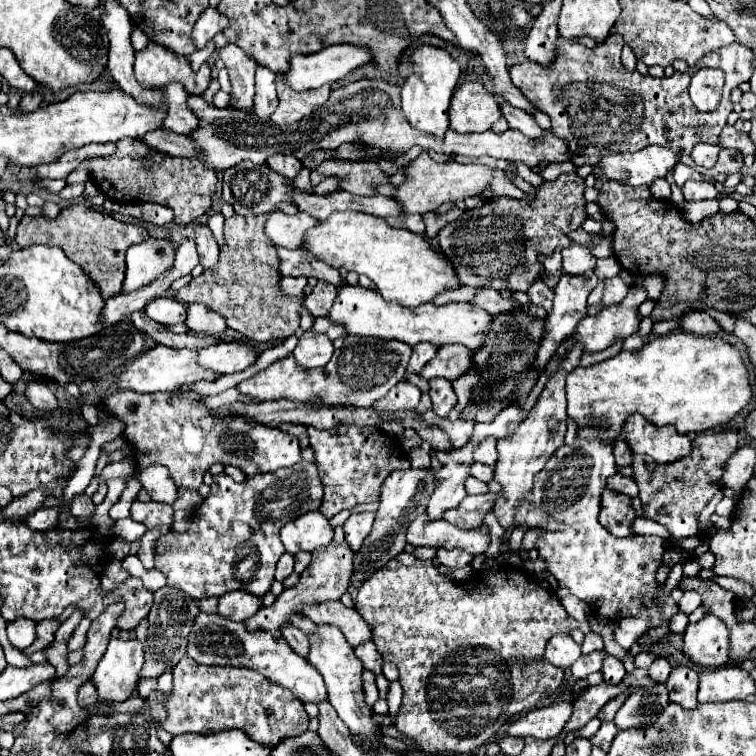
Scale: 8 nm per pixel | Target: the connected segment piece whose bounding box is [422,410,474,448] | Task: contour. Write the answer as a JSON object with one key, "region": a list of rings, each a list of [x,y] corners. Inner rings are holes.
{"region":[[[432,410],[424,412],[422,418],[424,418],[428,424],[440,426],[440,428],[450,436],[454,448],[462,448],[462,446],[468,442],[468,436],[472,436],[472,428],[474,428],[472,422],[466,422],[466,420],[460,420],[460,418],[452,422],[452,420],[448,420],[448,418],[436,416]]]}

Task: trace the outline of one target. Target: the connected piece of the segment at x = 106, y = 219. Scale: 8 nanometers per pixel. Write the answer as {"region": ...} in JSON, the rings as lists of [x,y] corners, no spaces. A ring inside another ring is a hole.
{"region":[[[72,204],[68,208],[62,208],[58,218],[52,218],[52,220],[42,216],[36,216],[36,218],[24,216],[20,220],[20,228],[16,230],[14,242],[20,248],[32,246],[32,244],[50,244],[50,246],[62,248],[64,254],[72,262],[80,264],[84,272],[98,284],[102,296],[110,298],[110,296],[116,296],[116,292],[120,292],[122,288],[124,270],[126,270],[124,254],[128,246],[138,244],[146,238],[148,238],[148,232],[142,226],[118,222],[108,214],[88,208],[86,204]]]}

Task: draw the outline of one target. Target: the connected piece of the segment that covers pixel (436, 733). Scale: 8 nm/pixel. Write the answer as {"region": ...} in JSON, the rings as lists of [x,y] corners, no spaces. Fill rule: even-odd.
{"region":[[[408,552],[398,554],[382,570],[372,574],[372,578],[368,578],[360,586],[354,606],[372,626],[372,640],[380,656],[386,662],[396,664],[400,670],[404,698],[400,712],[396,714],[396,728],[416,740],[420,750],[426,754],[472,752],[494,738],[504,724],[508,726],[516,716],[532,710],[540,704],[540,700],[548,700],[556,694],[564,672],[560,672],[560,668],[552,668],[552,664],[544,664],[544,660],[532,668],[532,660],[536,660],[536,656],[544,656],[544,648],[554,634],[570,634],[570,630],[578,628],[578,622],[572,616],[568,622],[568,612],[562,608],[560,598],[552,590],[528,582],[526,576],[514,566],[506,566],[474,582],[452,584],[442,578],[430,560],[418,560]],[[494,694],[506,694],[504,712],[490,712],[490,706],[494,704],[458,702],[480,696],[488,700]]]}

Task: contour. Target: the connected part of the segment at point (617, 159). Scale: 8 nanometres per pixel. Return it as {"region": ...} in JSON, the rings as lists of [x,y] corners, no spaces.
{"region":[[[646,146],[634,154],[610,154],[600,162],[608,180],[616,180],[630,186],[650,186],[654,178],[666,178],[678,164],[678,156],[660,146]]]}

